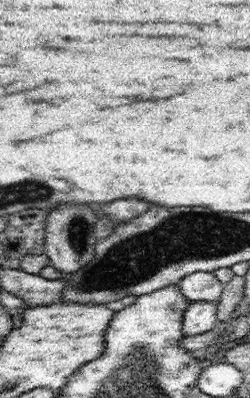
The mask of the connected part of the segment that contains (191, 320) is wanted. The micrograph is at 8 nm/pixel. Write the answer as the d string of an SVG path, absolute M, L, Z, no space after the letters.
M201 300L190 302L183 320L183 335L195 336L214 329L217 324L218 303Z

